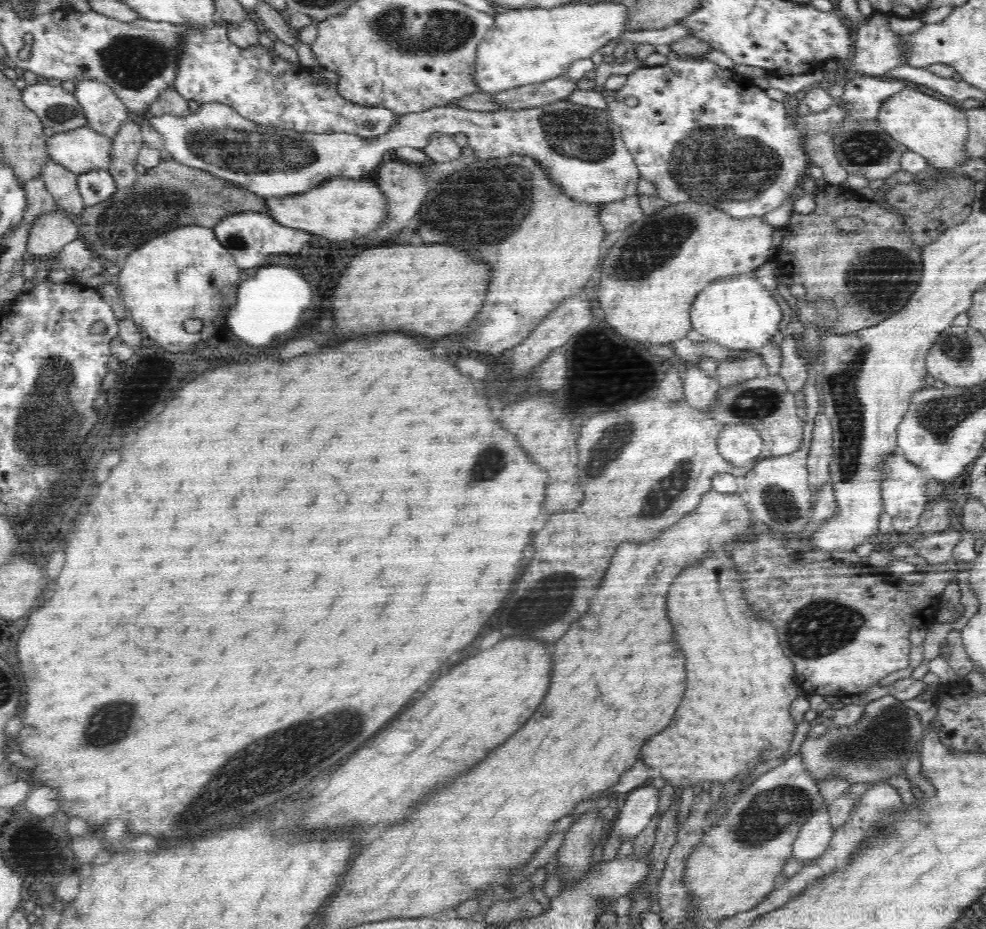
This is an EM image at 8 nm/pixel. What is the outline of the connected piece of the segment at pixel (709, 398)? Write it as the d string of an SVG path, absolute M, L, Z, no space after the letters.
M696 364L683 366L683 393L685 401L696 410L704 412L714 404L716 394L721 390L717 378L706 374Z

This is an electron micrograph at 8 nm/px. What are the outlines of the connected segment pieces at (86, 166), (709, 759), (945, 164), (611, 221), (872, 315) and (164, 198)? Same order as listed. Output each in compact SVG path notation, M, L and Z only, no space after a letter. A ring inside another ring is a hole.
M88 127L50 136L47 153L56 163L77 175L102 168L109 169L114 162L111 137L96 133Z
M720 550L710 552L698 566L688 566L670 586L666 600L668 620L674 628L674 642L680 646L686 658L686 694L672 722L660 734L652 736L640 752L645 764L659 770L660 776L672 787L680 786L682 790L714 781L721 782L724 786L736 775L747 773L748 768L757 766L754 760L756 754L762 756L760 764L783 758L789 751L797 725L791 717L792 701L800 696L796 692L799 685L793 662L780 646L775 625L754 606L748 606L742 592L742 572L736 566L732 570L724 568L718 552Z
M906 86L884 100L876 115L878 127L907 149L923 156L933 167L954 168L970 159L964 148L968 138L968 121L960 107Z
M635 194L603 204L599 210L599 221L602 223L606 234L610 232L624 232L643 215L638 196Z
M826 183L824 186L816 186L813 193L815 194L816 200L816 210L809 214L792 214L792 220L788 222L788 226L784 226L783 237L781 240L781 245L777 250L777 255L775 256L774 261L777 263L779 270L792 282L802 284L806 289L804 296L805 302L814 303L814 302L828 302L833 303L833 306L837 310L837 321L833 324L833 331L837 335L844 335L849 333L854 333L864 328L871 328L873 325L880 324L881 321L885 320L885 317L892 316L897 310L899 310L909 299L909 296L912 296L912 293L915 291L918 281L921 277L921 249L910 244L910 234L911 229L908 228L906 221L900 217L900 215L884 209L884 207L878 205L874 200L869 201L864 198L858 192L850 191L844 185L830 185ZM840 216L859 216L866 222L866 226L863 226L858 231L843 231L834 227L834 220L840 218Z
M171 158L147 169L132 187L119 188L103 203L84 207L77 223L88 250L100 254L105 263L119 265L133 250L169 230L184 224L214 226L236 212L256 212L256 196Z

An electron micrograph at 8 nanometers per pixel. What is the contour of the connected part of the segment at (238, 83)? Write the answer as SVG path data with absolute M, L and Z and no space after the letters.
M206 25L204 28L182 29L177 34L177 73L173 80L173 88L186 100L200 102L220 101L233 107L244 118L269 128L294 129L295 132L312 133L352 133L367 139L383 136L398 126L399 115L385 106L361 105L346 100L337 91L337 74L323 69L313 72L301 63L290 63L282 59L274 50L263 45L246 48L236 46L227 35L227 26Z

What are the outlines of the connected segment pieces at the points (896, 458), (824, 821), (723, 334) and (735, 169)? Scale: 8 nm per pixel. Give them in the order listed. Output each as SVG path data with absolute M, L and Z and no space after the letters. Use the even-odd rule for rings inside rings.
M899 450L889 453L889 456L878 467L884 473L881 495L884 502L883 508L886 514L889 514L892 518L893 533L896 536L898 534L908 535L908 530L917 524L928 502L926 496L927 480L924 480L926 475L922 469L909 462Z
M826 804L800 828L793 845L793 858L804 866L812 865L828 850L834 832Z
M753 273L716 280L716 284L698 294L689 310L693 329L729 350L760 350L771 342L784 318L780 304Z
M671 59L666 64L658 66L642 66L627 75L625 84L616 92L609 91L605 94L605 102L607 107L607 113L610 118L619 126L621 138L625 142L627 149L633 156L633 161L637 166L637 172L642 179L652 183L657 190L657 196L662 200L667 201L668 204L678 204L683 202L698 202L700 204L712 203L716 208L719 208L728 216L732 216L734 219L746 219L762 217L772 210L776 210L786 198L789 198L789 194L798 186L802 184L802 178L808 173L808 166L810 166L810 158L803 149L803 135L808 132L824 132L829 134L829 131L837 129L840 132L842 110L840 106L832 106L828 110L811 112L805 117L798 117L794 120L789 120L784 109L782 102L770 99L766 95L764 89L760 89L754 85L751 78L739 75L734 69L721 68L708 61L702 60L681 60ZM628 96L634 96L638 100L636 106L628 106L624 103L624 100Z

